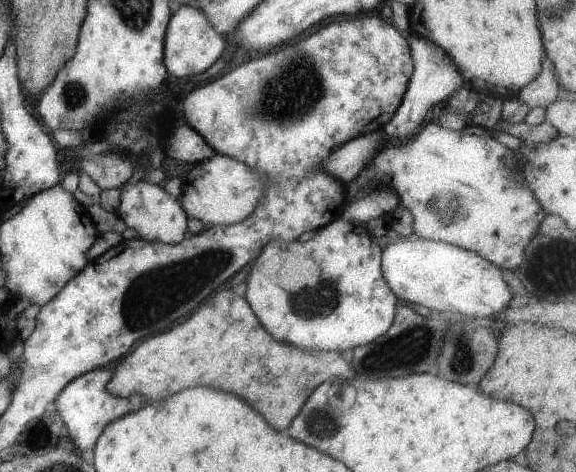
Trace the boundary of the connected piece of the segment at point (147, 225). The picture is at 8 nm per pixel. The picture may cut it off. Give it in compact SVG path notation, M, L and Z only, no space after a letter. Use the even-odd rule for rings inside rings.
M141 180L133 185L123 183L119 188L122 188L120 202L114 213L124 221L126 227L134 229L143 241L175 245L188 234L185 225L186 213L177 197L167 194L163 187Z

